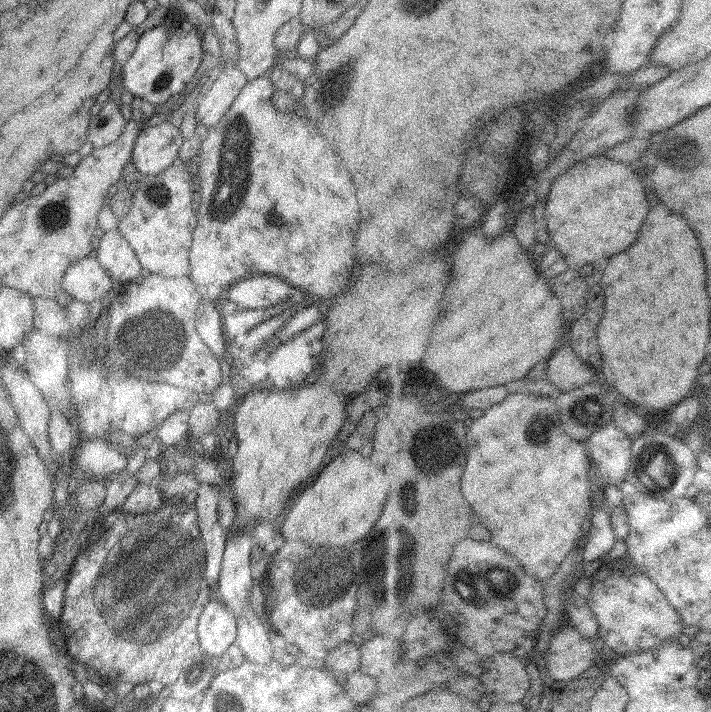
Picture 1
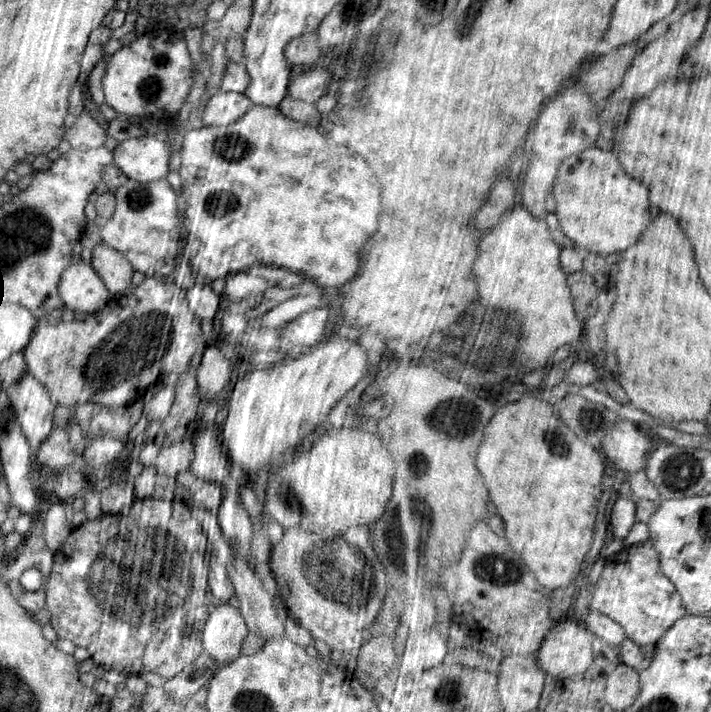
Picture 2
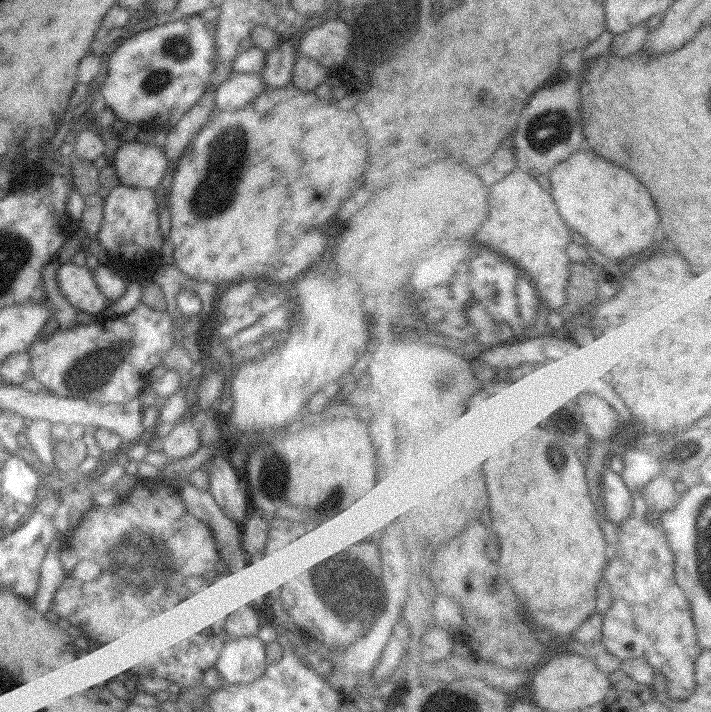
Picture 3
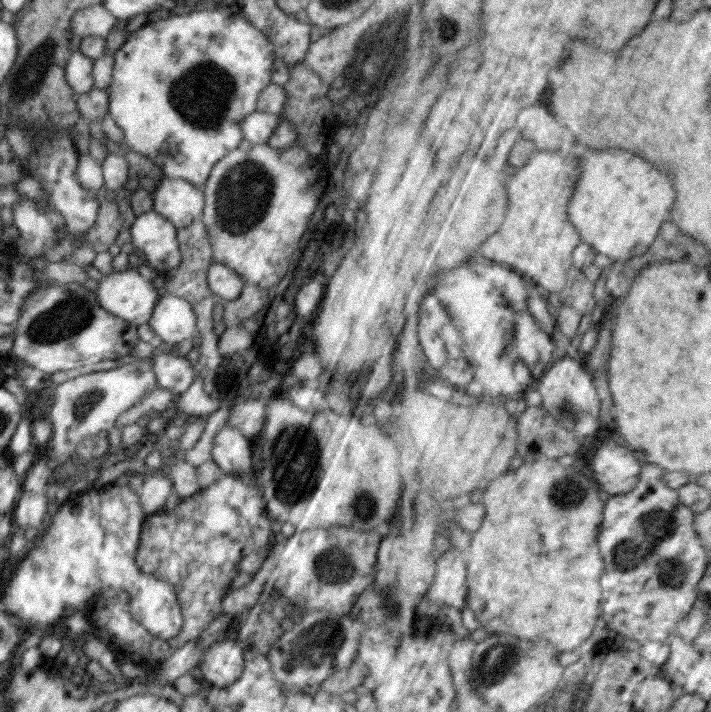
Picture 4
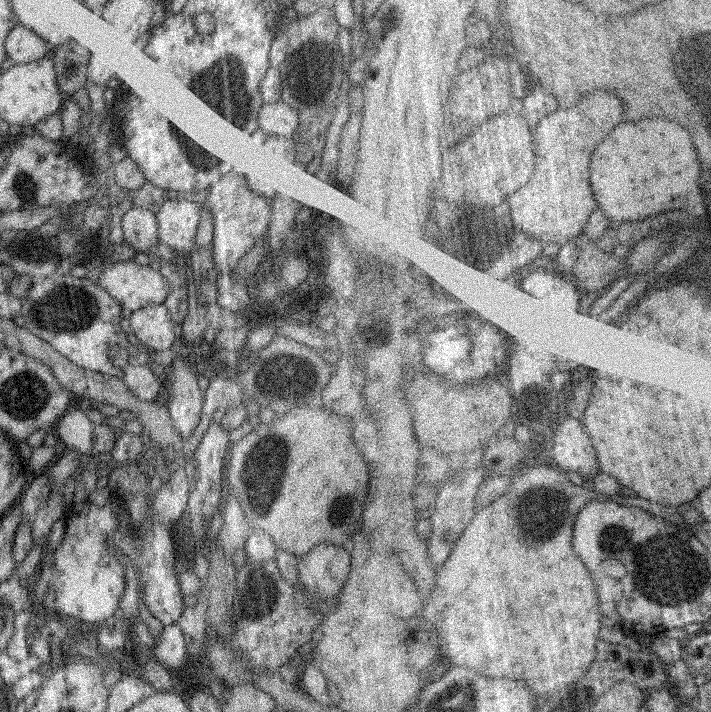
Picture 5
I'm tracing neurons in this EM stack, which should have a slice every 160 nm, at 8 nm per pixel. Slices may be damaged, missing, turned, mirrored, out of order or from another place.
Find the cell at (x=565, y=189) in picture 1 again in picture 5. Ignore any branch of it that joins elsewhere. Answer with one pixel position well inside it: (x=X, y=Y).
(x=649, y=167)

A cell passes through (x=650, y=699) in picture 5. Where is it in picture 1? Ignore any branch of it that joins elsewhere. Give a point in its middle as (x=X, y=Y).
(x=607, y=711)

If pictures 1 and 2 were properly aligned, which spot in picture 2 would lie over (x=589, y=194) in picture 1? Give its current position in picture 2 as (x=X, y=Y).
(x=591, y=190)

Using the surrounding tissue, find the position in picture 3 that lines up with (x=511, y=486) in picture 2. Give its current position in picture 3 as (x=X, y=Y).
(x=512, y=492)

